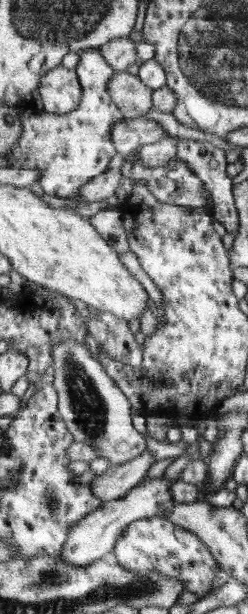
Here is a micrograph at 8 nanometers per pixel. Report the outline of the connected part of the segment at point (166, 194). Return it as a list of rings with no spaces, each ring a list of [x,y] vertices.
[[[136,149],[136,159],[130,163],[123,160],[121,165],[121,175],[131,180],[131,185],[135,186],[137,181],[143,181],[147,189],[151,189],[151,194],[163,204],[177,205],[194,210],[197,207],[207,205],[207,192],[204,192],[205,182],[197,175],[197,172],[187,164],[187,162],[174,157],[167,165],[161,167],[145,167],[139,157],[139,149]]]

